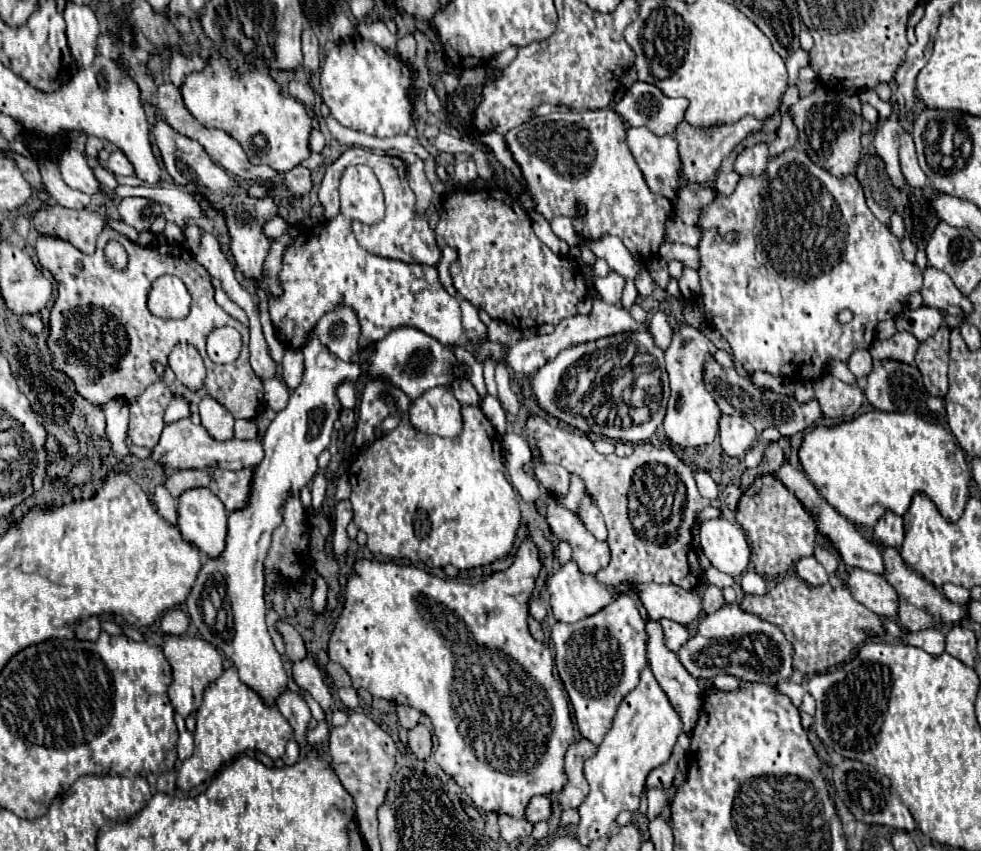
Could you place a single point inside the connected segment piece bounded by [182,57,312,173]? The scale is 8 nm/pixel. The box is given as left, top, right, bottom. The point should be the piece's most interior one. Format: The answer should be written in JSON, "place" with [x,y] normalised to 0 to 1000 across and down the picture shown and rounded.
{"place":[278,152]}

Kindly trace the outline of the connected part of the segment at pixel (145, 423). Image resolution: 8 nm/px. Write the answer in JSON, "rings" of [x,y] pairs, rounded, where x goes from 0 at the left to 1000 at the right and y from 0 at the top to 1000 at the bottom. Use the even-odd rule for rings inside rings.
{"rings":[[[167,450],[153,452],[139,474],[133,476],[130,514],[141,525],[157,525],[167,504],[167,481],[175,469],[175,459]]]}

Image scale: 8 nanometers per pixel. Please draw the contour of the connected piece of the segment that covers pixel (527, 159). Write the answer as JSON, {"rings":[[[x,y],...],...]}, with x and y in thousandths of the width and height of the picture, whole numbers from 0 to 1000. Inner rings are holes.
{"rings":[[[624,128],[583,130],[583,133],[567,130],[567,133],[561,133],[561,135],[557,135],[557,137],[544,137],[540,145],[534,145],[534,147],[530,147],[530,149],[518,154],[518,156],[516,156],[516,168],[518,168],[518,173],[520,173],[520,177],[522,177],[524,187],[526,187],[526,192],[530,194],[530,199],[532,199],[532,203],[534,203],[534,210],[536,210],[536,215],[538,215],[538,224],[542,227],[542,231],[544,231],[544,236],[546,236],[546,248],[548,248],[550,253],[555,253],[555,257],[561,260],[561,257],[565,257],[565,255],[569,255],[569,253],[575,253],[575,255],[583,257],[585,271],[589,274],[589,278],[591,278],[593,283],[610,283],[610,281],[614,281],[616,276],[628,276],[628,278],[634,281],[634,286],[638,288],[638,293],[640,293],[646,302],[650,302],[654,309],[661,309],[663,304],[671,302],[671,290],[677,286],[677,276],[679,276],[679,260],[681,260],[683,255],[687,255],[687,239],[685,239],[683,234],[679,234],[679,231],[675,231],[675,229],[669,229],[669,227],[665,227],[665,224],[661,222],[661,217],[659,217],[659,213],[656,213],[656,206],[654,206],[652,196],[648,194],[648,189],[646,189],[646,184],[644,184],[644,180],[642,180],[642,175],[640,175],[640,170],[638,170],[638,152],[640,152],[640,147],[638,147],[638,145],[632,140],[632,135],[630,135],[628,130],[624,130]],[[589,243],[595,243],[597,250],[591,253],[591,250],[589,250]]]}

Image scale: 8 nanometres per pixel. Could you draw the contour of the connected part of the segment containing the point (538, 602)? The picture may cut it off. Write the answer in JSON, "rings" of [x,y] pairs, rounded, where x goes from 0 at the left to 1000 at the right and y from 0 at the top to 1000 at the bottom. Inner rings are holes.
{"rings":[[[548,702],[540,706],[540,723],[544,723],[548,730],[555,730],[555,725],[559,723],[559,706]]]}

